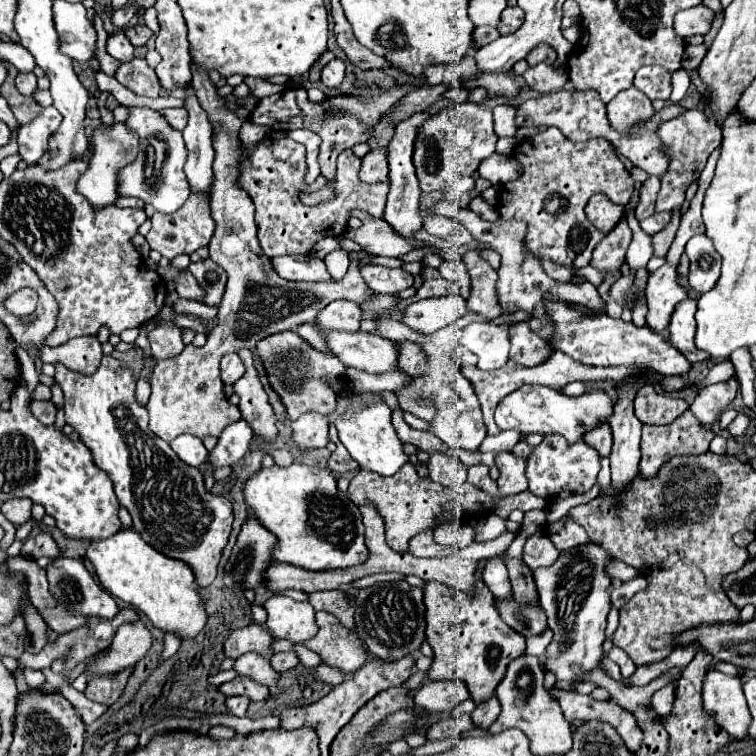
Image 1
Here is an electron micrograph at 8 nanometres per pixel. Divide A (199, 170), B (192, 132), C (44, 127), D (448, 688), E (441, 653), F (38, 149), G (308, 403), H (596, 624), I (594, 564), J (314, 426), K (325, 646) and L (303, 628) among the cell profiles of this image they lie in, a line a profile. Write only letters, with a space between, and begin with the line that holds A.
A B
C F
D
E
G
H I
J
K
L

